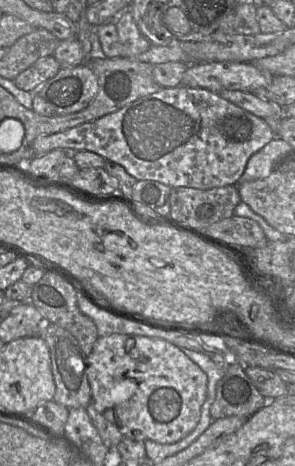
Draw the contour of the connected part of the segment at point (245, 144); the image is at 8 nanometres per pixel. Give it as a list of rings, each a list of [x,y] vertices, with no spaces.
[[[179,85],[161,88],[116,112],[34,140],[34,156],[54,149],[87,150],[120,164],[137,180],[210,189],[237,185],[249,158],[275,137],[266,121],[218,93]]]

